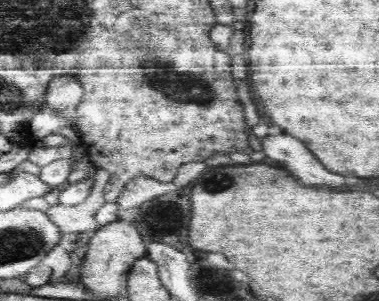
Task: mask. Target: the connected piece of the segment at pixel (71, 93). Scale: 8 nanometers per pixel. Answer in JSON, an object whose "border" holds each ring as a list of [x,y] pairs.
{"border":[[[71,77],[54,78],[49,85],[43,108],[65,119],[65,126],[75,130],[77,106],[81,100],[81,84]]]}

